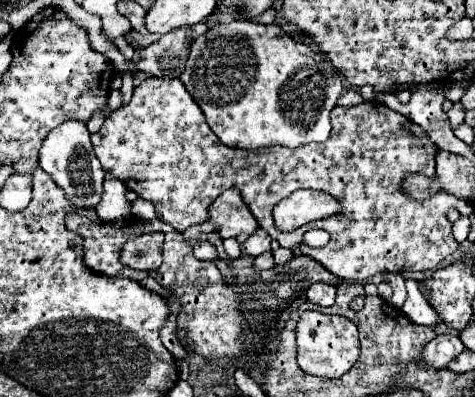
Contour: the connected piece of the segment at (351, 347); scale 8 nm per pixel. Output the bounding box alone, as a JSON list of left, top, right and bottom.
[297,312,359,378]

